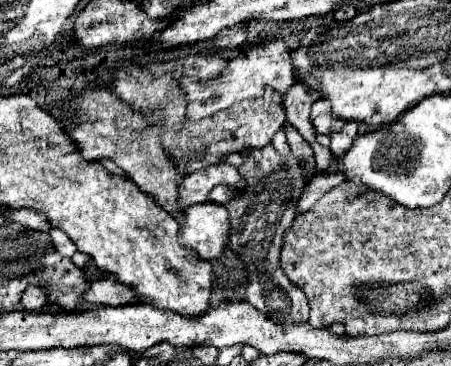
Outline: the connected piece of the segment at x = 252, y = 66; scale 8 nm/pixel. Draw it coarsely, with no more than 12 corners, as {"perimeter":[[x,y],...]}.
{"perimeter":[[286,42],[254,46],[202,84],[182,78],[185,121],[298,82]]}

